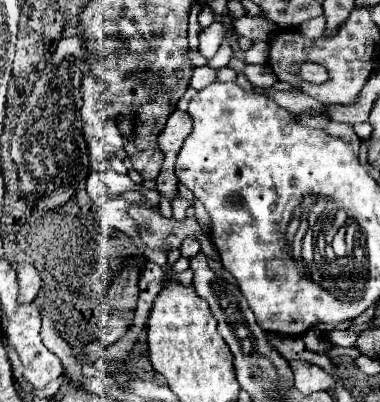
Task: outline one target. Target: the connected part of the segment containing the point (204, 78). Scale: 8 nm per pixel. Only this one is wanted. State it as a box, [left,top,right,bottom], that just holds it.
[190,66,216,90]

